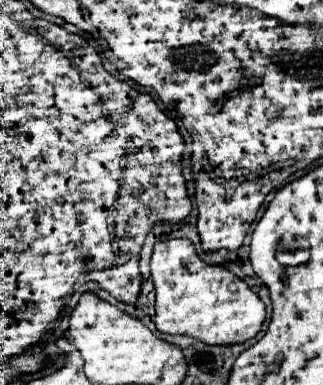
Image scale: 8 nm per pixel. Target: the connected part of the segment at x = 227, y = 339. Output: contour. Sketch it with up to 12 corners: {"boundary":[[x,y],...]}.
{"boundary":[[185,238],[155,244],[155,326],[209,346],[255,338],[265,306]]}

